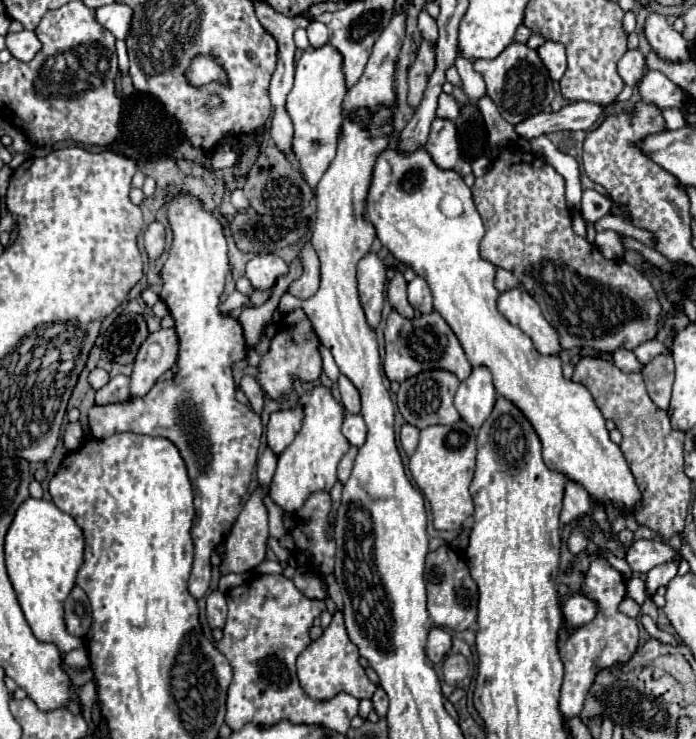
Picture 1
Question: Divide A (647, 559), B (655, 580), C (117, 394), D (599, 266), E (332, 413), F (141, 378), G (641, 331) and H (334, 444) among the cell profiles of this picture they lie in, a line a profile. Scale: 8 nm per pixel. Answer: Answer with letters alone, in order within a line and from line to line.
A
B
C
D G
E H
F

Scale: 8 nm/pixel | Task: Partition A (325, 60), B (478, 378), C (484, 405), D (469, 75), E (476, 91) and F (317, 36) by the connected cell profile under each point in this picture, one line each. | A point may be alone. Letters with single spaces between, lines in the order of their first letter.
A
B C
D E
F

